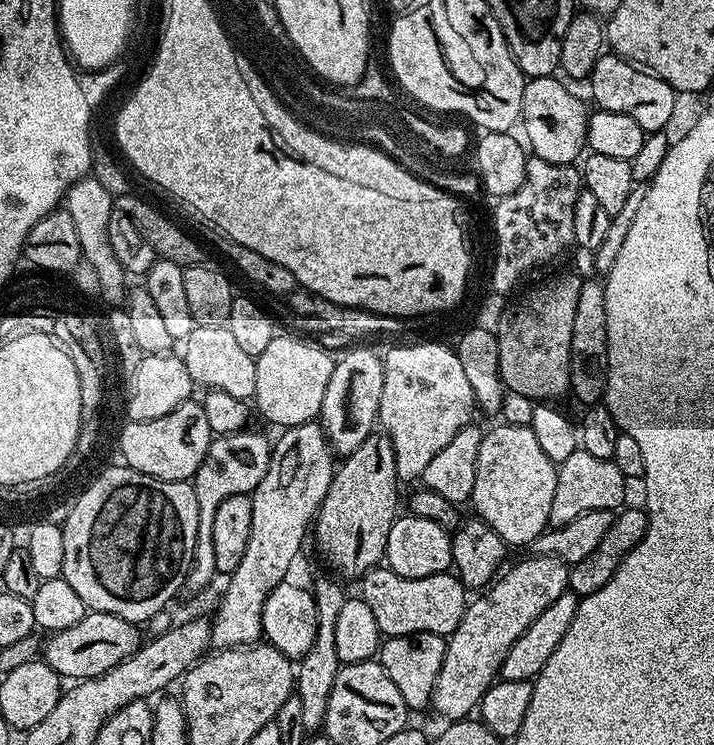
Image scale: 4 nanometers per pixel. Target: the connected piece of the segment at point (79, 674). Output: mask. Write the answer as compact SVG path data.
M85 611L82 622L61 632L53 632L47 637L42 648L42 659L62 678L69 681L92 680L118 666L126 658L134 655L142 643L141 629L129 620L118 618L105 612Z

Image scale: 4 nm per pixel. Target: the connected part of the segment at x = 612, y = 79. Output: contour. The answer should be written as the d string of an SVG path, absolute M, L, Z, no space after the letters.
M605 54L598 58L590 77L592 84L592 100L599 111L626 114L642 126L645 134L649 132L663 132L669 126L672 115L676 112L676 89L662 78L652 75L651 72L635 65L623 56Z

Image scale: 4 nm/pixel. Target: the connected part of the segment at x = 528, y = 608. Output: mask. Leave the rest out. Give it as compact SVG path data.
M532 554L529 560L520 560L512 569L510 568L491 587L481 591L477 595L480 596L477 600L475 597L469 603L468 608L462 614L462 622L458 622L458 630L454 630L451 636L447 637L442 658L442 670L438 670L438 682L432 691L430 705L431 711L434 710L438 715L445 716L443 718L445 721L463 720L471 717L479 709L480 699L499 677L500 667L510 646L514 646L514 642L518 642L518 638L522 638L522 634L526 634L530 622L534 622L534 618L538 618L538 614L542 614L542 610L546 610L546 606L550 606L550 602L558 602L562 593L568 591L569 565L556 556Z

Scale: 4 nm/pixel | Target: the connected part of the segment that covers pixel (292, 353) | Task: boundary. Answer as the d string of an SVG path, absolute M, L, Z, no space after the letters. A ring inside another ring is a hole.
M278 334L266 350L256 357L256 369L254 370L254 408L261 412L272 424L277 424L277 429L293 428L299 424L313 423L320 415L322 398L326 394L326 386L330 382L330 374L334 370L336 360L324 348L311 344L308 340L299 340L296 336L284 336Z

